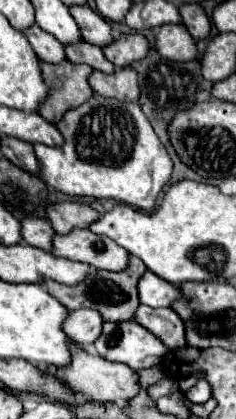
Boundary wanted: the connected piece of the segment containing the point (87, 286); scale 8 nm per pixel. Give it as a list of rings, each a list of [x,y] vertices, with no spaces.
[[[132,256],[130,258],[130,266],[124,272],[106,272],[106,270],[94,270],[84,282],[76,284],[76,286],[66,286],[66,284],[58,284],[54,280],[46,280],[44,284],[48,286],[48,292],[62,302],[68,310],[80,310],[80,308],[94,308],[98,312],[102,312],[102,318],[108,322],[124,322],[124,320],[134,320],[134,312],[138,310],[138,292],[136,292],[136,282],[142,278],[142,274],[146,272],[144,262],[140,262],[140,258]]]

